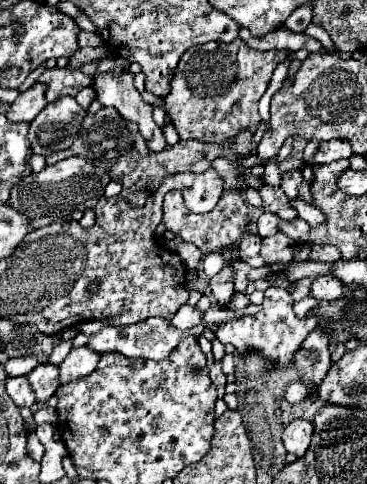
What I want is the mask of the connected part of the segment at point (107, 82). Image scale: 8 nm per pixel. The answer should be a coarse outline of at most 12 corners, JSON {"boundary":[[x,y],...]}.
{"boundary":[[98,73],[92,85],[104,107],[136,121],[148,147],[166,141],[142,99],[134,73]]}

